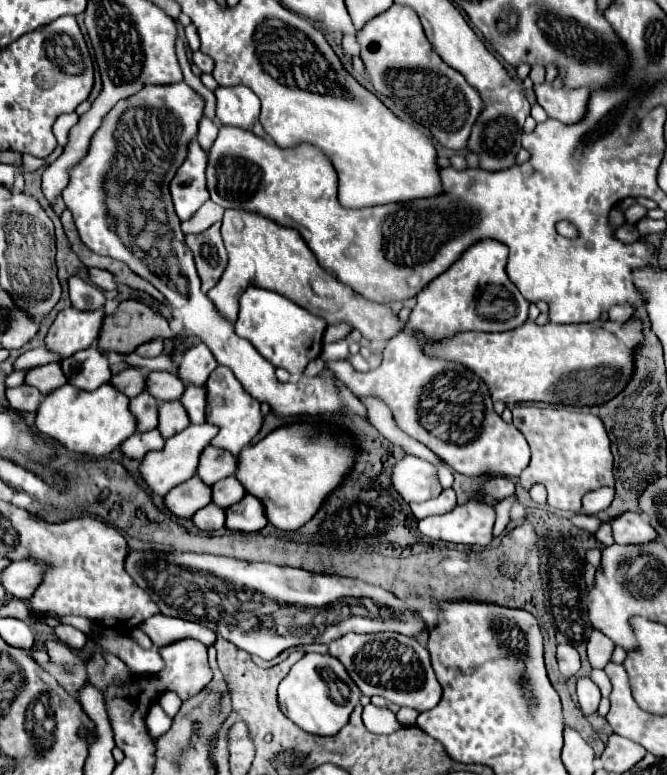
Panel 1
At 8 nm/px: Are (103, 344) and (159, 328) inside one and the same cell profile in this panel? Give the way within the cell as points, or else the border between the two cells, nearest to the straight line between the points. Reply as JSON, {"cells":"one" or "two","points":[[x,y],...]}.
{"cells":"one","points":[[105,338]]}

